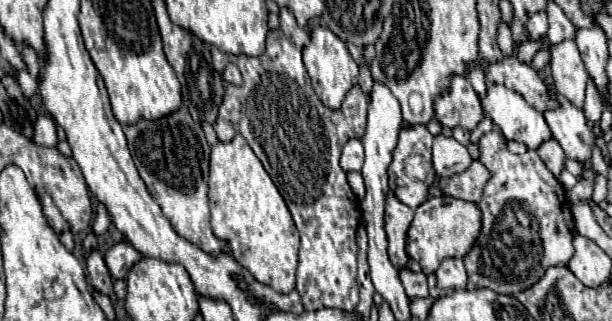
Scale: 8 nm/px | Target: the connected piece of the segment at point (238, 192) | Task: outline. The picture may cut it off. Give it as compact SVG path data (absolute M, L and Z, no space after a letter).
M236 135L230 143L216 143L212 147L210 155L210 213L212 213L212 233L222 239L228 249L232 251L232 257L244 265L256 281L272 287L278 293L290 293L294 289L296 279L296 263L298 263L298 231L292 221L292 215L278 193L276 185L272 183L270 175L262 167L260 159L254 155L250 145L244 141L244 137Z

